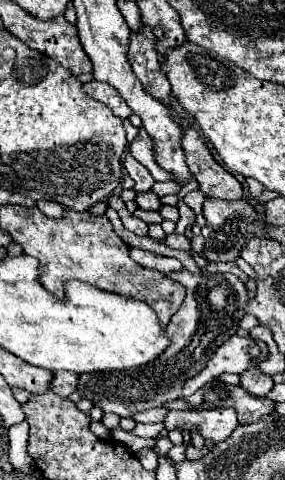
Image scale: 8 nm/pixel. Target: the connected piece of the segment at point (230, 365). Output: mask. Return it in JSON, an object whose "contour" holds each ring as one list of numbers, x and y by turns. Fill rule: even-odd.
{"contour":[[232,336,228,342,224,342,208,360,206,368,198,372,192,380,188,380,188,384,184,384,184,392,180,394,180,398,192,396,198,388,202,388,206,382,212,382,222,372,240,374,252,366,258,366,258,360,252,360,252,356,248,354,250,344,254,344,250,338,240,336]]}

